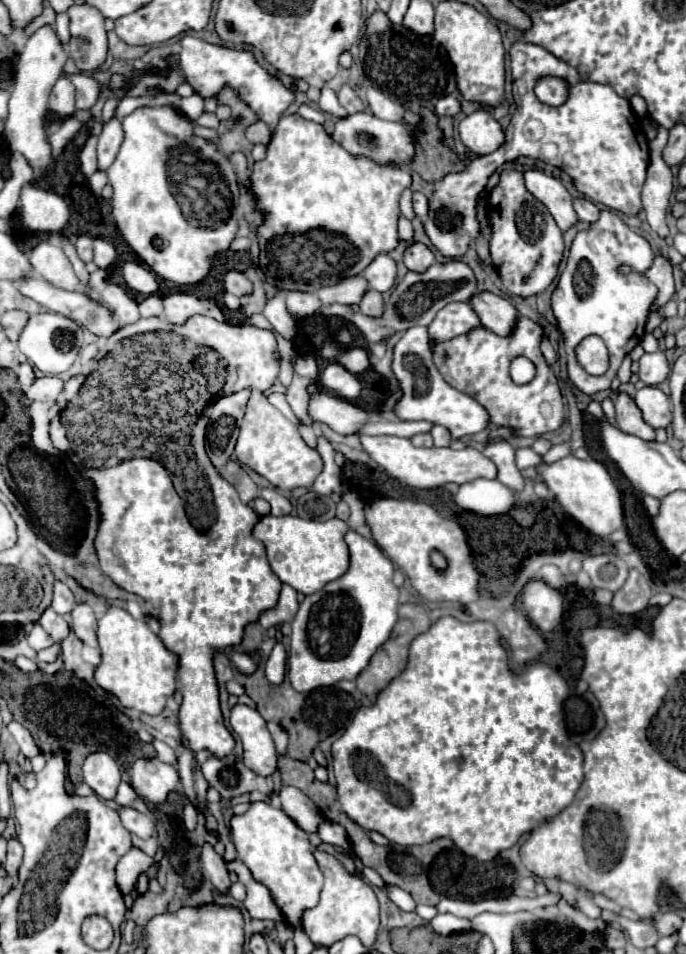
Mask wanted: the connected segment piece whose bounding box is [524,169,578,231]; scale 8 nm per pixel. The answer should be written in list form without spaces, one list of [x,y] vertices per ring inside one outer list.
[[[528,169],[528,171],[524,171],[524,183],[526,183],[526,189],[540,203],[546,205],[546,209],[552,213],[556,225],[562,231],[566,231],[568,227],[572,227],[578,221],[576,211],[572,207],[572,195],[562,185],[562,181],[554,179],[552,175],[546,175],[540,169]]]

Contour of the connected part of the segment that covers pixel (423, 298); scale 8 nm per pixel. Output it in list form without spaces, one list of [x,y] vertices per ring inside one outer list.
[[[450,261],[450,263],[434,263],[428,271],[424,273],[414,273],[408,271],[406,277],[400,281],[400,285],[392,291],[390,301],[384,305],[382,317],[366,317],[358,311],[354,311],[348,305],[326,305],[320,309],[320,313],[334,313],[338,317],[344,317],[346,321],[354,323],[366,337],[368,343],[376,343],[384,337],[390,337],[394,331],[406,331],[416,325],[430,325],[434,315],[448,303],[452,301],[464,301],[468,303],[474,295],[478,293],[478,281],[472,269],[462,263],[462,261]]]

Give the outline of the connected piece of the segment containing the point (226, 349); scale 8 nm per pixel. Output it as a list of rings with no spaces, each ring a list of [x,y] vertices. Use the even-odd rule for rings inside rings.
[[[196,315],[186,325],[174,325],[174,333],[180,333],[200,345],[216,349],[230,365],[230,377],[226,381],[226,387],[222,387],[222,393],[236,393],[244,387],[252,387],[258,391],[268,391],[280,371],[278,359],[276,359],[276,333],[270,329],[260,329],[256,325],[228,325],[220,323],[212,317]]]

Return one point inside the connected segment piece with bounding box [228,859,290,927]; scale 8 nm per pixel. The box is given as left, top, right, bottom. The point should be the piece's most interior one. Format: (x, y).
(260, 904)

